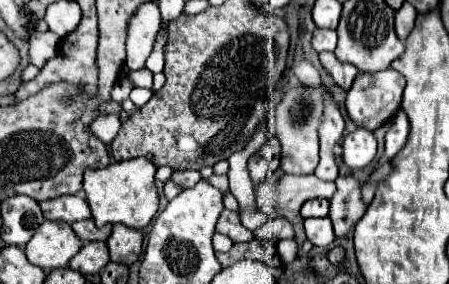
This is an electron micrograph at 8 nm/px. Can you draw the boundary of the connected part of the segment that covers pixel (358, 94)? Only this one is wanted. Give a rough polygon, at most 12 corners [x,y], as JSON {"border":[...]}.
{"border":[[395,69],[359,73],[347,115],[375,131],[401,107],[405,79]]}

